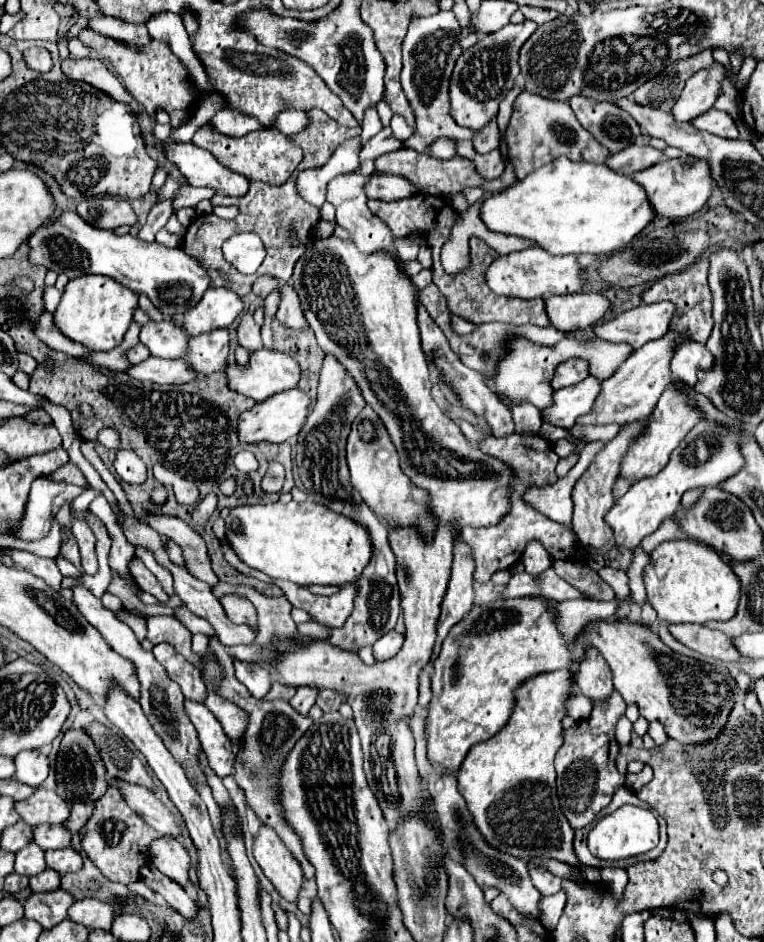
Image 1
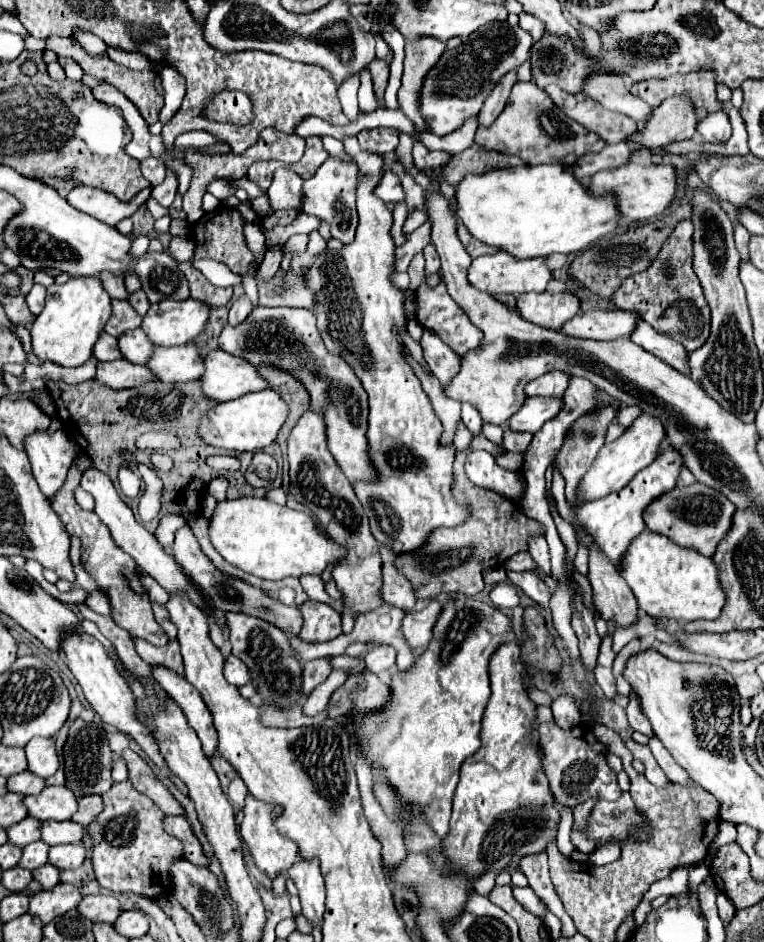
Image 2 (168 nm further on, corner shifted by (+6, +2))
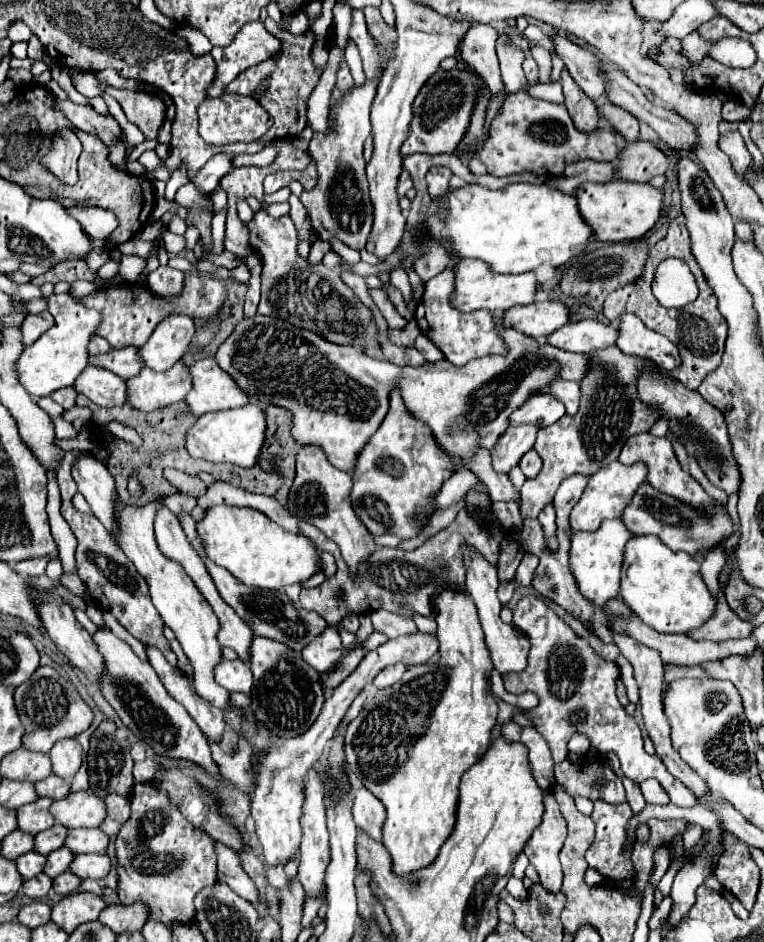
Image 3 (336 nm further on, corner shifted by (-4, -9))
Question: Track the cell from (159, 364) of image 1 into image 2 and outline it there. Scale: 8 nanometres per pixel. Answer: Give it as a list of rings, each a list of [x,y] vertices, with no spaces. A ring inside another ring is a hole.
[[[113,360],[113,362],[97,362],[97,372],[93,378],[113,390],[125,390],[143,386],[145,382],[153,380],[153,374],[149,372],[147,366],[131,364],[127,360]]]

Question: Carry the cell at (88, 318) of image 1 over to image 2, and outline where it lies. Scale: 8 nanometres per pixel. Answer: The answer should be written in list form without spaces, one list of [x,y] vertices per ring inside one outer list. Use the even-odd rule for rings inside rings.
[[[95,276],[69,278],[65,284],[51,284],[47,288],[47,300],[43,312],[31,326],[31,350],[41,362],[53,362],[65,368],[77,368],[85,364],[99,332],[111,316],[111,296],[103,290],[101,280]]]

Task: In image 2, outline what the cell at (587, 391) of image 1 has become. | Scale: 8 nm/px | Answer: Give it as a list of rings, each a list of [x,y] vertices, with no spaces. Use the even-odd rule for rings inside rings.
[[[527,398],[521,406],[521,410],[517,410],[517,414],[513,414],[507,422],[507,428],[513,432],[529,432],[535,434],[537,430],[541,430],[541,426],[551,420],[553,416],[557,416],[557,412],[561,410],[561,398]]]

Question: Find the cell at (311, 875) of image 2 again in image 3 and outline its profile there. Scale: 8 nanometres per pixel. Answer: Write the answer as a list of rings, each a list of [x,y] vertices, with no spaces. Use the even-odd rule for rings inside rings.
[[[315,769],[309,771],[305,783],[305,803],[303,803],[303,841],[299,851],[299,881],[307,893],[307,897],[319,897],[325,893],[325,871],[331,863],[331,849],[329,849],[329,831],[327,831],[327,815],[325,815],[325,797],[323,797],[323,783]]]

